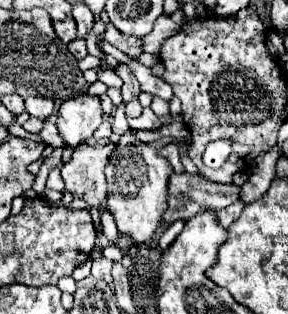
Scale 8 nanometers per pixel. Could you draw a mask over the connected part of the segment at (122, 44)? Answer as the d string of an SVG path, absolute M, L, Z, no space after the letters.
M106 24L106 32L104 32L106 40L116 46L118 50L122 50L124 54L128 54L130 58L138 58L140 56L140 46L142 46L142 40L134 38L134 36L126 36L122 32L118 32L118 28L114 28L114 24Z

